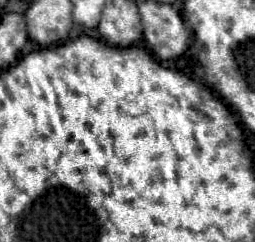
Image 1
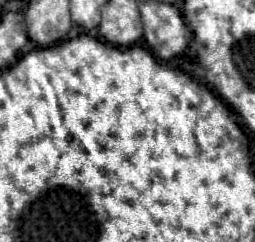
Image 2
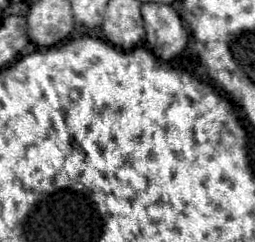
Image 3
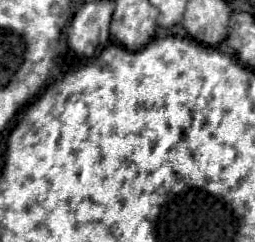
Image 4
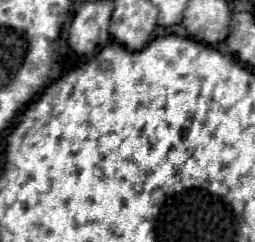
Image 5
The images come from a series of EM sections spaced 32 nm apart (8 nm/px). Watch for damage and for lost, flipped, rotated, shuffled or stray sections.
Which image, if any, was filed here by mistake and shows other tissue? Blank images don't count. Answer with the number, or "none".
none

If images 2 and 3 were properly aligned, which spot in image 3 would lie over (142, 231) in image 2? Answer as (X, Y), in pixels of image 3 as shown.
(140, 230)

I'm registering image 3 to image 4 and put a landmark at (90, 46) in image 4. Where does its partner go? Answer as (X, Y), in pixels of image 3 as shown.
(164, 47)

